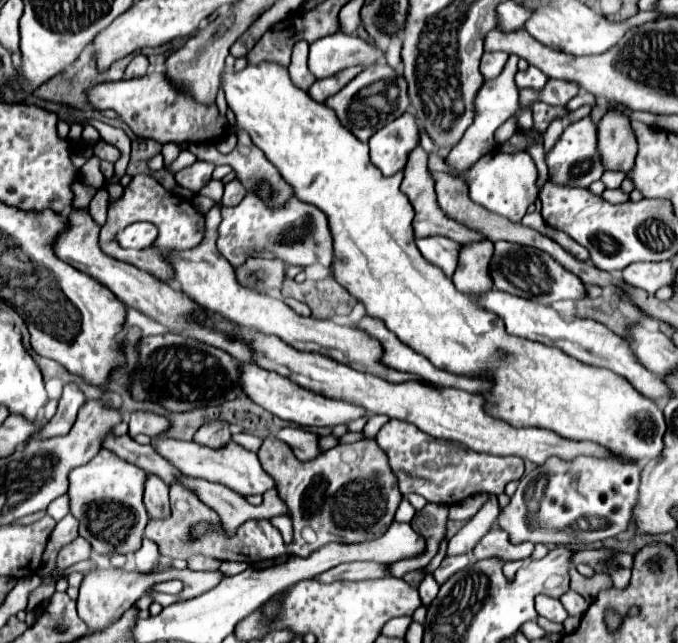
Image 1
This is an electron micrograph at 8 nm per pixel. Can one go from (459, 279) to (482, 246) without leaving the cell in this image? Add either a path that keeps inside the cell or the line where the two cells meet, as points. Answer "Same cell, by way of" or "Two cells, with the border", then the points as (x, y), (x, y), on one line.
Same cell, by way of (472, 263)

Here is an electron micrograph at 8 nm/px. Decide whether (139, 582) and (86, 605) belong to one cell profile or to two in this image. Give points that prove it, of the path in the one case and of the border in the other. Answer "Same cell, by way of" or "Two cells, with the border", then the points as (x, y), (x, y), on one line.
Same cell, by way of (126, 592), (84, 597)

